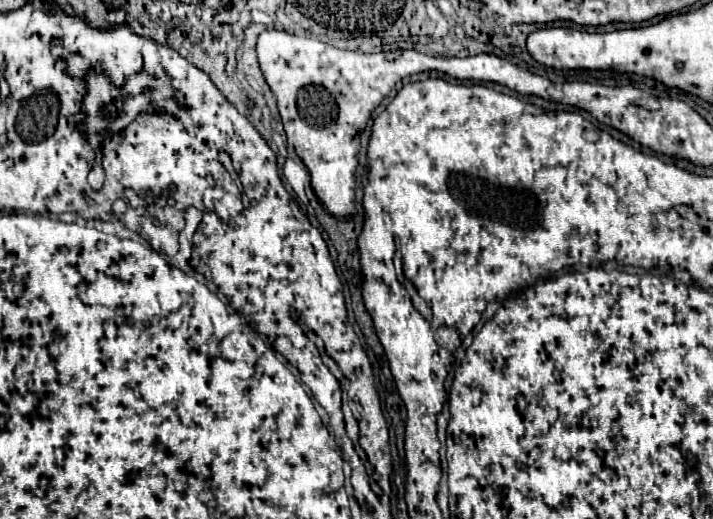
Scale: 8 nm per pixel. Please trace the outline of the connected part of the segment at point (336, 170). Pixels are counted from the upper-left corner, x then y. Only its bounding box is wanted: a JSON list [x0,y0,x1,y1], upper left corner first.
[257,30,549,218]

